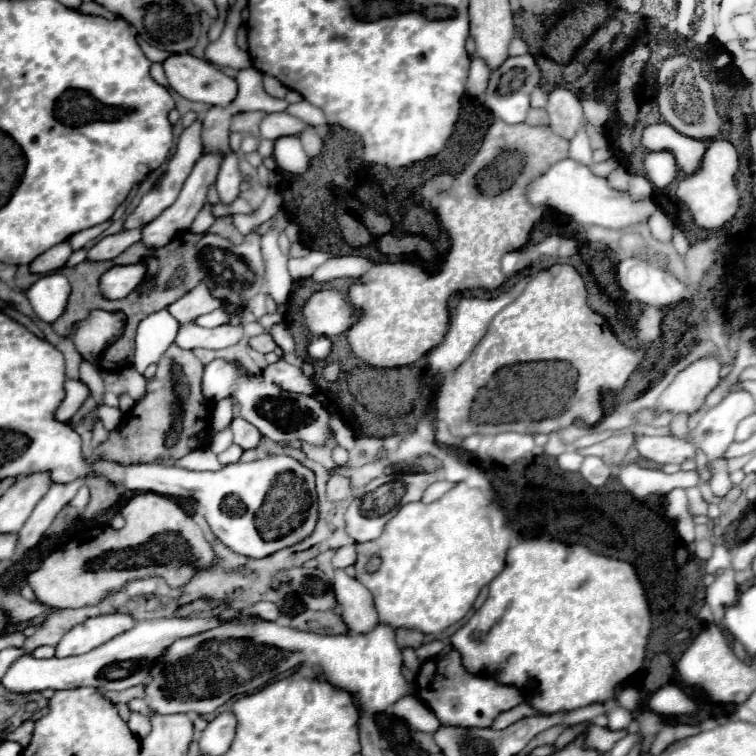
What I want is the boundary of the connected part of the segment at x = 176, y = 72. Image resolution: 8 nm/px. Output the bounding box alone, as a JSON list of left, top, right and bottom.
[162,53,236,105]

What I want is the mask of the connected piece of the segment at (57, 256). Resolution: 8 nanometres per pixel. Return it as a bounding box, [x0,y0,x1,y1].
[30,241,72,273]

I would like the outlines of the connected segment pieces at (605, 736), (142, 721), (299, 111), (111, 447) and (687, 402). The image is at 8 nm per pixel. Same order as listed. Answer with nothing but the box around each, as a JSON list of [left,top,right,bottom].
[[586,723,626,753],[128,713,150,741],[286,101,328,127],[88,343,204,463],[658,355,722,413]]

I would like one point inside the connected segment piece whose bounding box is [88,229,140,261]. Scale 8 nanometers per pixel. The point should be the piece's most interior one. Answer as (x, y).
(111, 246)

